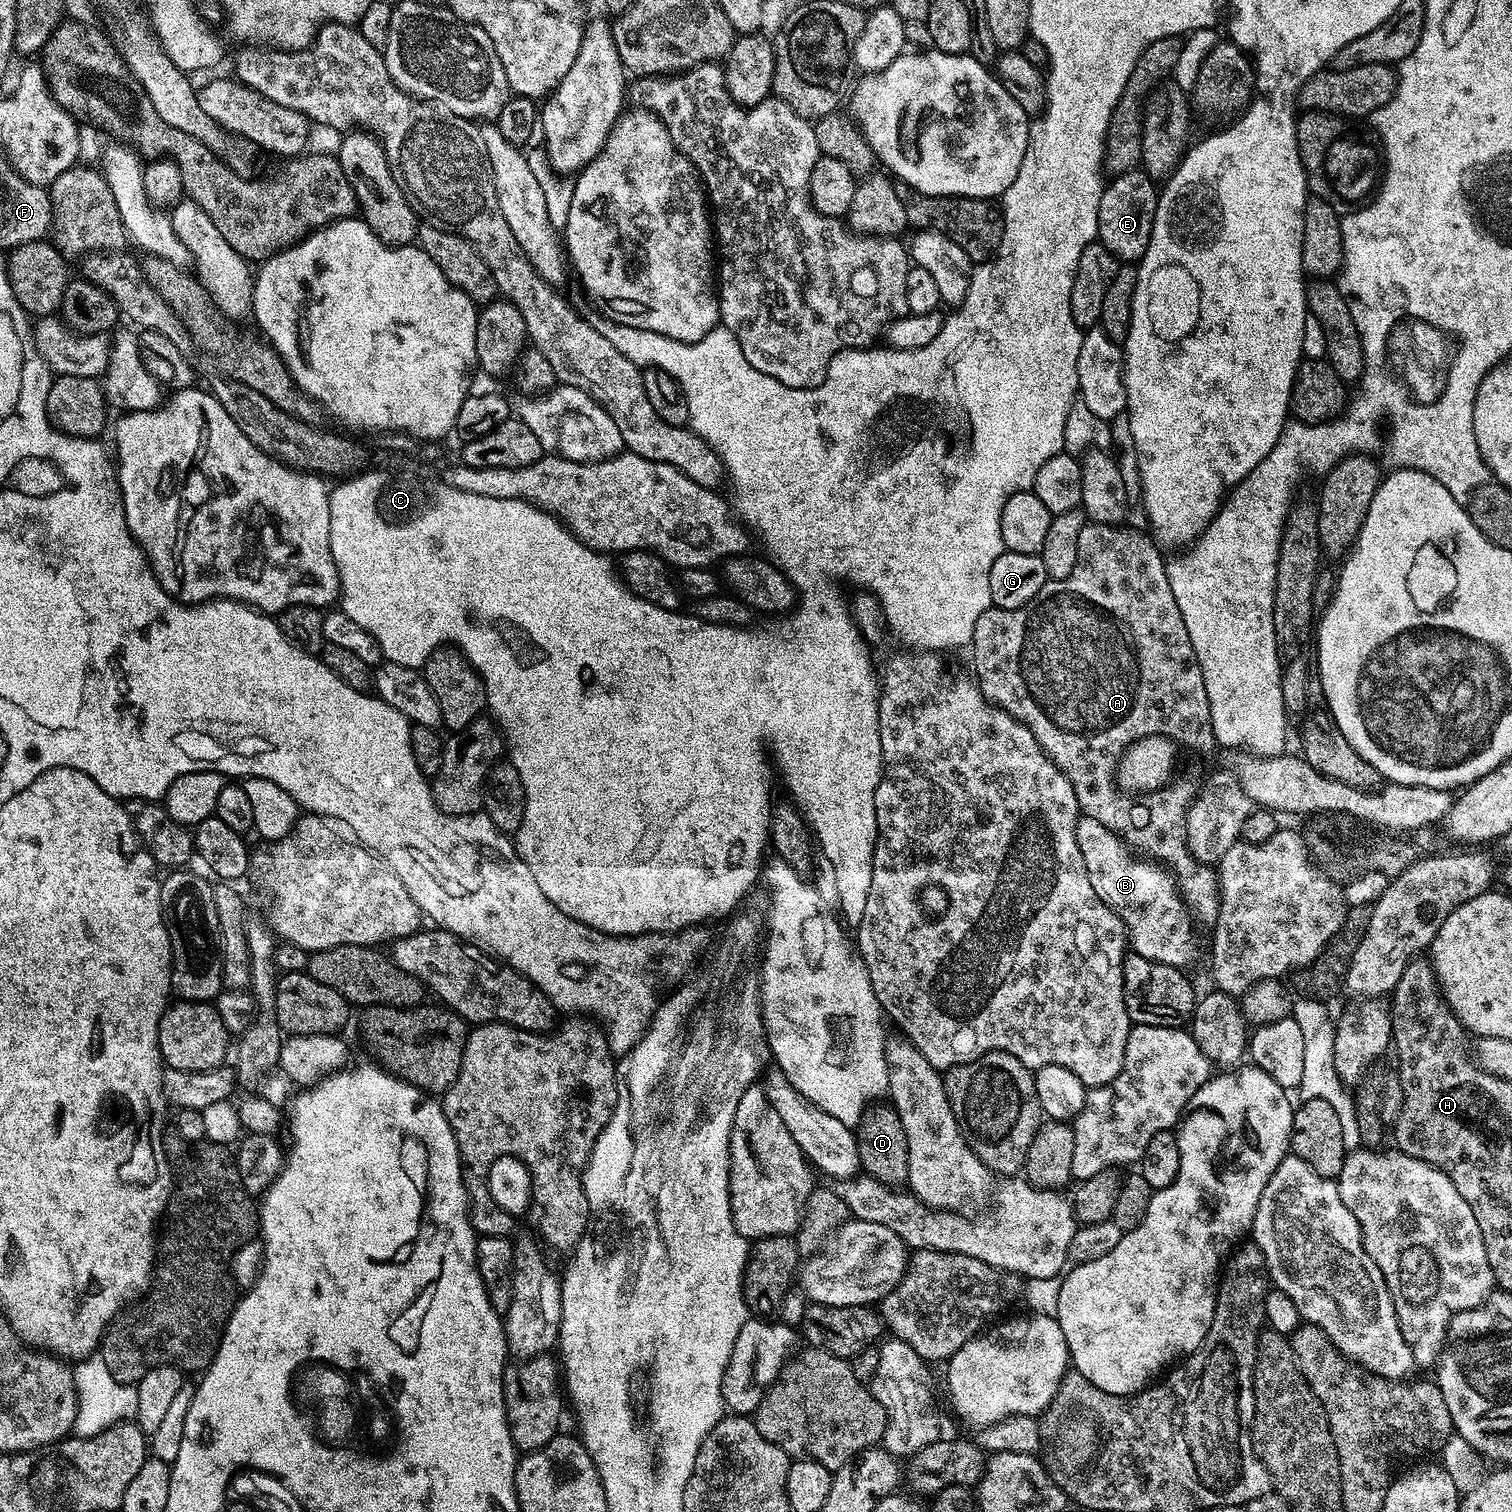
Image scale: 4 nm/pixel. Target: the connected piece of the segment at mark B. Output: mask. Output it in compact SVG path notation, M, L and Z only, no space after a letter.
M1081 815L1076 822L1076 841L1078 850L1082 850L1082 862L1086 862L1086 874L1090 874L1090 886L1118 914L1131 951L1142 958L1183 969L1192 952L1194 922L1184 907L1172 873L1159 863L1133 854L1098 818Z

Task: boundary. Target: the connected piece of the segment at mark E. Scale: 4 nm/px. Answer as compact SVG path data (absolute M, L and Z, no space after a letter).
M1127 172L1107 181L1098 206L1098 240L1106 245L1120 262L1139 262L1150 246L1150 234L1154 226L1157 181L1147 172Z

